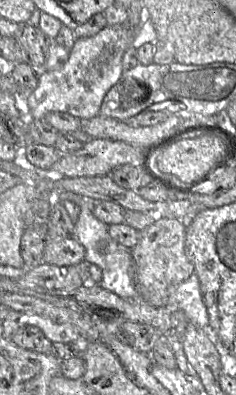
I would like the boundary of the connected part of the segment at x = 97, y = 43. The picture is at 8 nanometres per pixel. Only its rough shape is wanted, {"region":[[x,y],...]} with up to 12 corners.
{"region":[[134,30],[77,38],[67,62],[41,71],[27,118],[99,115],[124,72]]}

